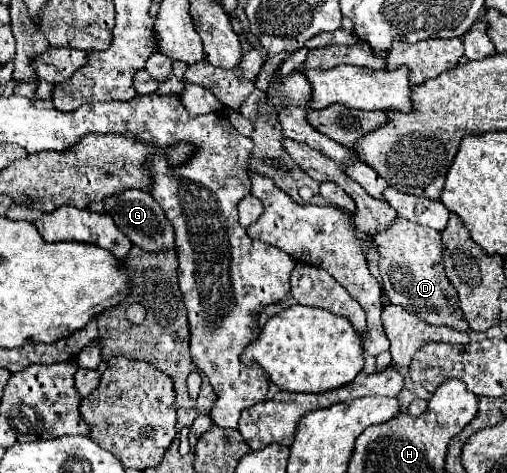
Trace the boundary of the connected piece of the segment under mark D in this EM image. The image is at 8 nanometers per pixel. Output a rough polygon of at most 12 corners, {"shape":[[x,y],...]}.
{"shape":[[396,216],[372,234],[392,304],[468,332],[440,232]]}

